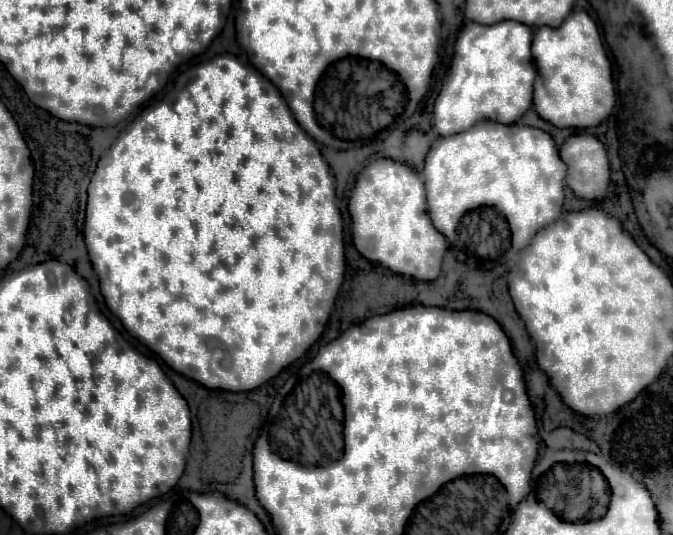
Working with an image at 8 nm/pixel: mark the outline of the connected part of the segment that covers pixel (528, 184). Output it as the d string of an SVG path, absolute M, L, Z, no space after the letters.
M487 120L479 122L473 128L459 132L455 136L437 138L425 158L423 180L425 180L425 190L427 190L427 206L429 206L431 222L437 230L441 230L441 234L445 234L450 245L454 245L458 239L455 228L459 220L463 218L463 214L483 208L483 206L491 206L499 214L505 216L511 228L513 248L523 250L531 242L535 232L539 232L539 228L545 228L559 218L561 206L563 206L565 172L567 172L567 166L561 162L557 146L547 132L539 128L519 126L519 124L505 126L505 124L487 122Z

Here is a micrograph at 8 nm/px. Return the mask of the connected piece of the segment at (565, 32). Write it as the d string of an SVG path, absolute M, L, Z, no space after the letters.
M587 12L569 14L559 28L537 28L531 54L537 66L533 108L545 122L557 128L599 126L615 104L611 64L605 54L597 24Z

